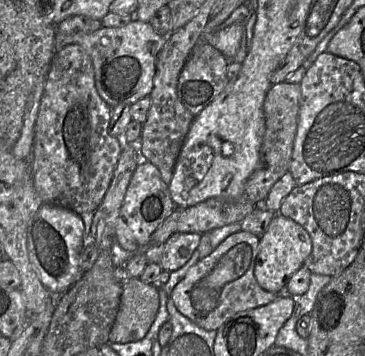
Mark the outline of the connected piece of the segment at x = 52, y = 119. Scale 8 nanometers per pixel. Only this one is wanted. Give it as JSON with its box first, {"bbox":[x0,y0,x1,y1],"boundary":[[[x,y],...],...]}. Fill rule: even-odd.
{"bbox":[30,44,123,214],"boundary":[[[68,44],[54,55],[42,94],[30,166],[34,187],[43,204],[68,209],[76,214],[94,212],[102,203],[118,162],[123,140],[109,134],[111,107],[99,96],[95,87],[94,68],[90,56],[77,44]]]}

